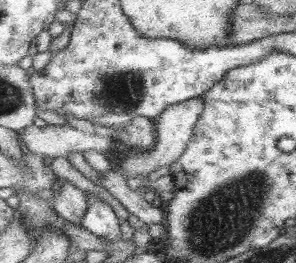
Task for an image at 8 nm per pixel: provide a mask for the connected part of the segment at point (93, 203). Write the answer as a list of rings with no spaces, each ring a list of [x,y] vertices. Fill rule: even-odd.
[[[85,192],[87,212],[81,225],[102,239],[116,241],[120,238],[121,227],[119,227],[119,216],[110,203],[95,194]],[[93,195],[93,198],[88,198]]]

